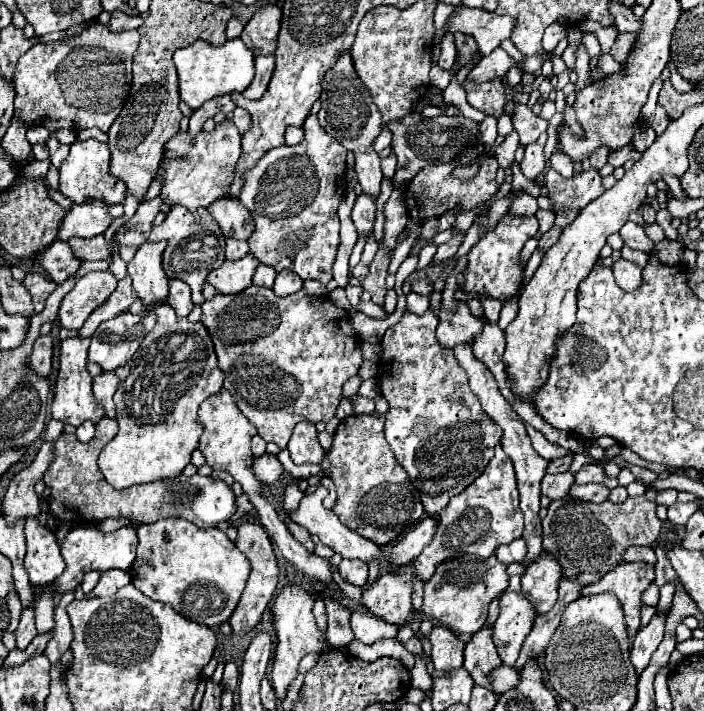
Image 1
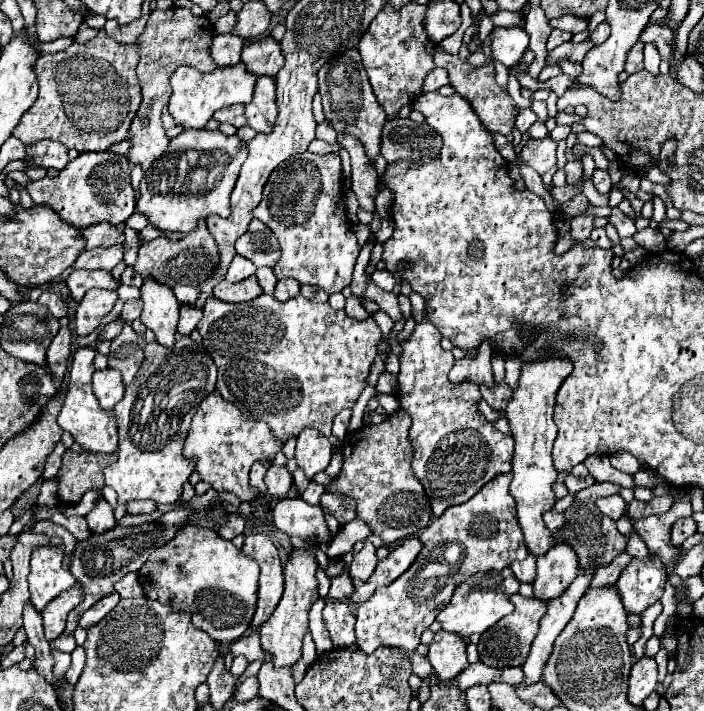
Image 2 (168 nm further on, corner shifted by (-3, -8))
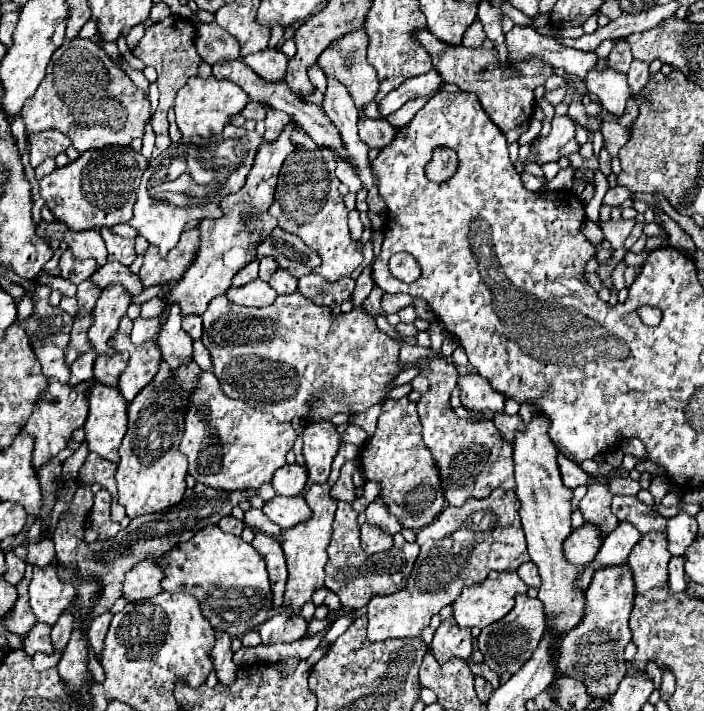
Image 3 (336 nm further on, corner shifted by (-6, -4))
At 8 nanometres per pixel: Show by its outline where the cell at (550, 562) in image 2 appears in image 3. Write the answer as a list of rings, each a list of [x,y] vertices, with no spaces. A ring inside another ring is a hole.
[[[584,522],[580,528],[576,528],[568,540],[564,542],[564,556],[572,564],[590,564],[602,546],[602,532],[594,528],[594,524]]]

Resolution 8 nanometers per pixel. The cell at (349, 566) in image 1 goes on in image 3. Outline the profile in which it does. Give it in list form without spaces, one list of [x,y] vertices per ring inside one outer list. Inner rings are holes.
[[[370,522],[362,524],[362,548],[366,554],[378,554],[392,548],[392,536]]]

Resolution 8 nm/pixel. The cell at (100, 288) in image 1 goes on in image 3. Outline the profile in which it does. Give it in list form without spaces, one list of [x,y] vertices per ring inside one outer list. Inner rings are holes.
[[[110,284],[102,290],[96,306],[94,306],[94,324],[90,326],[90,342],[96,352],[102,354],[108,350],[110,336],[118,330],[120,320],[126,316],[128,306],[132,304],[132,294],[128,294],[120,284]]]

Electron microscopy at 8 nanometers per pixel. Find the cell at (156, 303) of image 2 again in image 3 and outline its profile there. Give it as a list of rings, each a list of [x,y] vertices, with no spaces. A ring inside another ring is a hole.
[[[172,306],[168,320],[162,324],[162,330],[158,336],[162,358],[168,362],[172,370],[178,370],[182,364],[188,364],[194,360],[192,344],[194,340],[186,336],[186,332],[180,326],[180,308]]]

